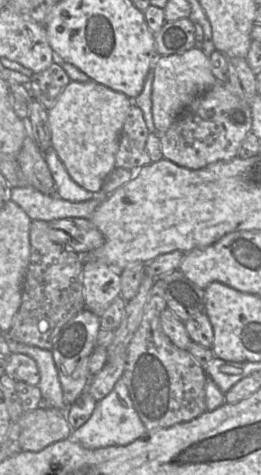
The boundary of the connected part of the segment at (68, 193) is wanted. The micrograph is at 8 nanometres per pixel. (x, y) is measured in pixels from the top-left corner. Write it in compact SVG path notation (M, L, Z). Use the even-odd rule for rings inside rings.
M52 146L44 152L44 158L55 182L55 193L60 198L69 202L84 202L96 196L73 181Z

